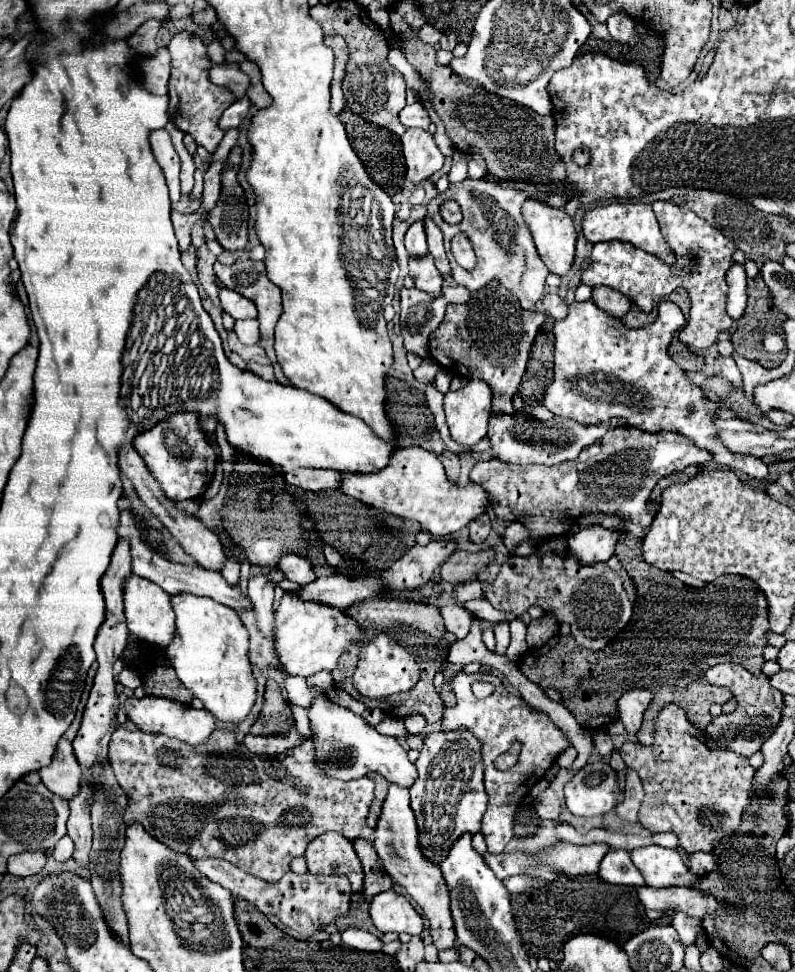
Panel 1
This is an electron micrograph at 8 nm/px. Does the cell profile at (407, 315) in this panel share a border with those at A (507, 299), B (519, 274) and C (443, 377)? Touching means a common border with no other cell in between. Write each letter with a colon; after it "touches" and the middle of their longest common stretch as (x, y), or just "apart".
A: touches (442, 319)
B: touches (460, 283)
C: apart

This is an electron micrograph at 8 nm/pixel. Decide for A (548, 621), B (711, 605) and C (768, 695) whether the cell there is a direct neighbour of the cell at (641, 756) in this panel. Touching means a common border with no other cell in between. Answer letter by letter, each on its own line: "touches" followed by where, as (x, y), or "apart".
A: apart
B: touches (657, 715)
C: touches (724, 749)

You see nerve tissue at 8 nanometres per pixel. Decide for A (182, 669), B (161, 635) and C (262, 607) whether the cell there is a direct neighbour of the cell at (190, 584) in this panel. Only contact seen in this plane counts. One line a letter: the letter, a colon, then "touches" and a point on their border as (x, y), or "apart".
A: touches (206, 596)
B: touches (152, 582)
C: touches (249, 597)

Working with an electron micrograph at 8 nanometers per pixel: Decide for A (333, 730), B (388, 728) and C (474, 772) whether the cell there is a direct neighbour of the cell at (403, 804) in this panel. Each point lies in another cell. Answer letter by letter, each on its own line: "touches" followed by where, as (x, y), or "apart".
A: touches (399, 785)
B: apart
C: touches (417, 833)

